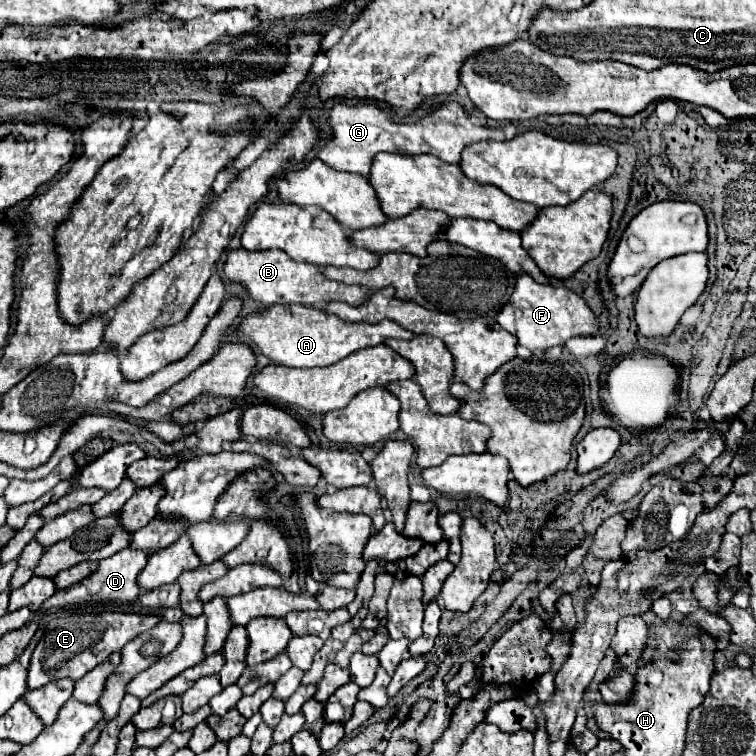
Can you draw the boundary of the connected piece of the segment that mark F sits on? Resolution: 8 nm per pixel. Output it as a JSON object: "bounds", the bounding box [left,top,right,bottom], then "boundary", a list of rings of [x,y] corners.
{"bounds":[497,274,599,350],"boundary":[[[519,274],[511,300],[497,312],[497,324],[511,332],[521,346],[529,350],[545,350],[551,346],[563,346],[569,338],[591,336],[599,330],[595,314],[585,300],[565,288],[563,284],[537,284],[531,276]]]}

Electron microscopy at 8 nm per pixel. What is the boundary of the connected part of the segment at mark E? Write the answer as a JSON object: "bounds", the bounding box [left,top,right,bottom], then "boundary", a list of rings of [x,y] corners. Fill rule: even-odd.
{"bounds":[27,612,159,690],"boundary":[[[103,612],[103,614],[85,614],[85,616],[65,616],[55,618],[47,624],[43,638],[31,656],[31,668],[27,676],[27,688],[37,690],[53,680],[69,678],[79,680],[97,664],[105,662],[109,654],[119,652],[127,642],[137,638],[139,634],[155,628],[159,624],[157,616],[143,614],[119,614],[119,612]]]}

